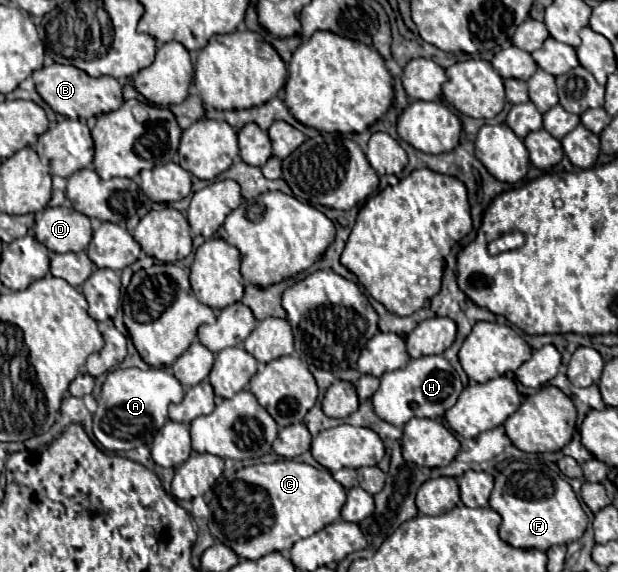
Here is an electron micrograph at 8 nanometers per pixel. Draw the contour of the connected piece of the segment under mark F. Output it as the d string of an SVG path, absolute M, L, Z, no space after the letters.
M511 461L503 471L499 471L495 475L495 489L489 497L489 505L503 519L501 527L499 527L501 539L505 543L509 543L511 547L519 547L519 549L547 551L553 545L567 545L571 541L577 541L587 527L587 515L585 515L575 491L567 483L567 479L563 475L551 471L547 465L541 465L541 463Z

